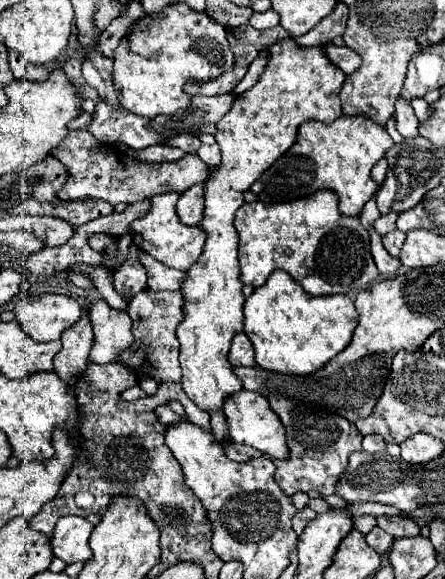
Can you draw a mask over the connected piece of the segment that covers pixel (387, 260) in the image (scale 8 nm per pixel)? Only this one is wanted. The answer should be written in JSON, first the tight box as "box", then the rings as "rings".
{"box":[369,230,401,278],"rings":[[[375,230],[369,232],[369,234],[371,234],[371,254],[373,254],[373,258],[375,258],[375,264],[377,264],[377,268],[379,268],[379,274],[381,274],[383,278],[395,276],[395,274],[401,270],[401,262],[399,262],[397,258],[393,258],[393,256],[383,248],[381,236],[379,236]]]}

